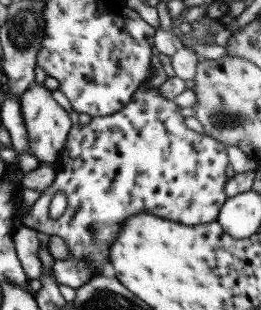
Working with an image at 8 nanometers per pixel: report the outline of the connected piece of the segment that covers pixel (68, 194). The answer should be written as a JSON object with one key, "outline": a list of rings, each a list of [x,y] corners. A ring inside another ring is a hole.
{"outline":[[[152,66],[152,70],[149,72],[149,78],[144,79],[138,85],[136,92],[134,92],[134,96],[131,97],[130,102],[128,102],[120,112],[116,112],[116,114],[110,116],[92,118],[88,124],[74,124],[72,128],[70,128],[65,147],[63,148],[63,151],[60,152],[54,182],[52,182],[44,192],[41,192],[41,196],[36,200],[34,205],[31,206],[29,213],[27,216],[24,216],[24,219],[22,219],[21,222],[24,227],[34,229],[44,235],[60,236],[60,238],[64,239],[64,242],[70,248],[70,256],[79,259],[87,258],[91,262],[91,266],[89,266],[93,270],[93,276],[91,276],[91,278],[96,275],[102,275],[104,264],[109,262],[110,247],[116,242],[116,238],[118,238],[118,234],[120,234],[120,228],[122,228],[124,219],[127,219],[129,216],[138,213],[152,213],[154,216],[159,216],[166,220],[173,220],[180,224],[186,224],[186,226],[196,226],[196,224],[206,224],[216,221],[221,206],[228,198],[224,192],[224,185],[228,178],[226,176],[226,168],[230,163],[225,146],[220,144],[218,140],[210,138],[210,136],[206,136],[203,133],[198,134],[194,132],[194,130],[190,130],[190,128],[186,127],[186,124],[184,124],[184,118],[182,117],[182,114],[180,114],[180,107],[174,104],[172,100],[162,97],[160,92],[158,92],[158,87],[148,87],[149,79],[154,78],[156,74],[158,74],[156,68]],[[56,194],[62,194],[64,198],[66,198],[67,206],[65,207],[62,216],[54,220],[53,218],[50,218],[49,215],[49,204]]]}

